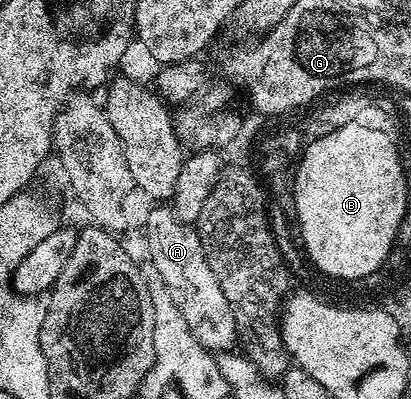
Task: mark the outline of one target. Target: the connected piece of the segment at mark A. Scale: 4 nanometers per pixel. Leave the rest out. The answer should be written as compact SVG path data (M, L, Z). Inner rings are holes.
M167 206L152 207L147 212L145 221L147 221L147 252L151 255L148 256L149 262L157 268L158 274L161 274L161 278L164 279L165 286L178 301L180 309L184 312L189 330L192 331L193 338L208 353L218 354L232 351L239 339L237 326L233 322L233 310L229 310L229 301L225 299L225 294L221 291L221 285L217 282L216 275L209 270L205 250L201 248L198 227L195 224L182 224L175 217L174 211Z

